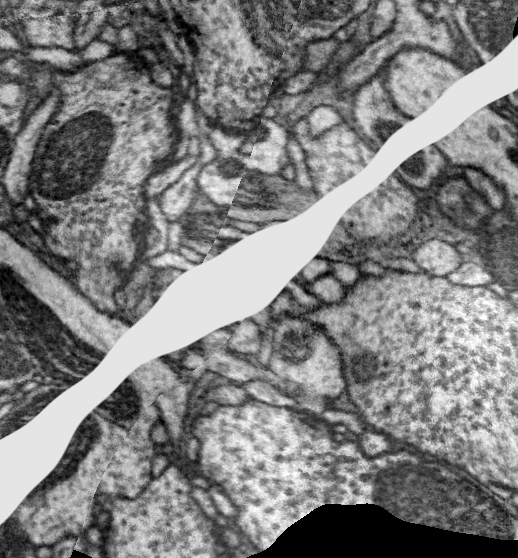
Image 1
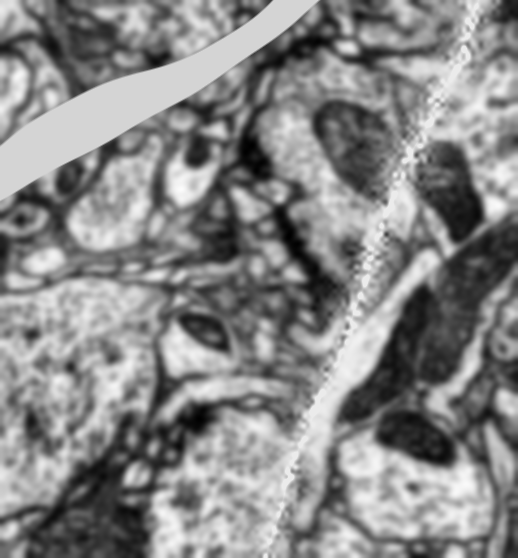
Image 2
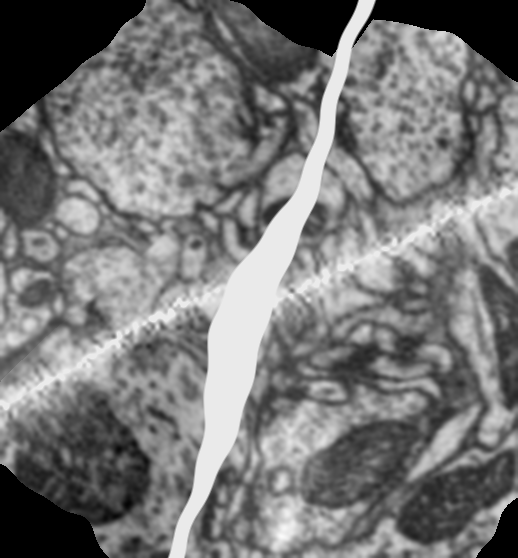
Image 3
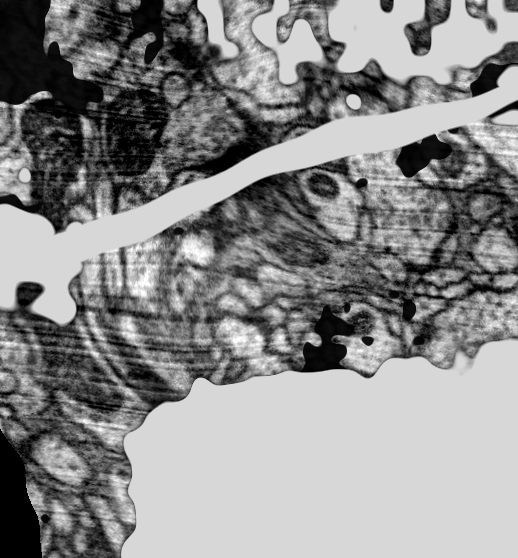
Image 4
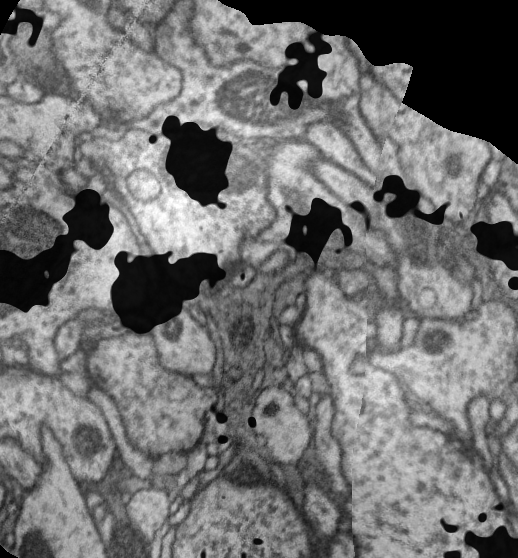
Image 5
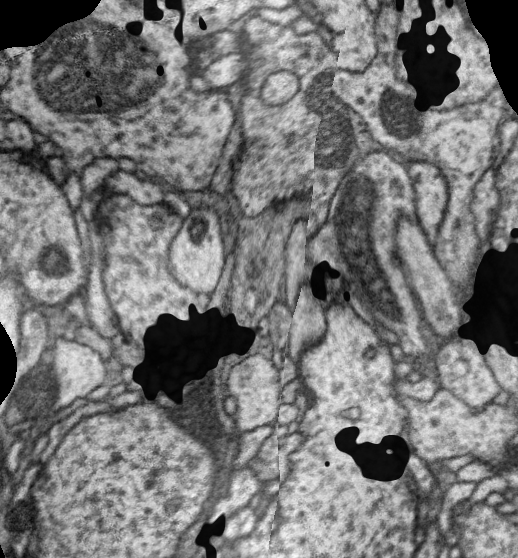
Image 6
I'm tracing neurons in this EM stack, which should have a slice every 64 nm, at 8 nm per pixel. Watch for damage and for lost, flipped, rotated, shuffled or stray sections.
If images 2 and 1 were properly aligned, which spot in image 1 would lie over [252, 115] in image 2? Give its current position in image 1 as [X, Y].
[179, 120]

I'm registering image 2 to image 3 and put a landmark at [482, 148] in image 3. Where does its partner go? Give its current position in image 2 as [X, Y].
[302, 516]

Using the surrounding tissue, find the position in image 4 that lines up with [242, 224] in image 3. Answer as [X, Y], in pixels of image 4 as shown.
[377, 301]

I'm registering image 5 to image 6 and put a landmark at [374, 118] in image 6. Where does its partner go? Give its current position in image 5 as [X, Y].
[230, 122]

